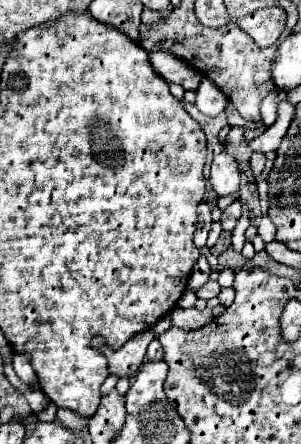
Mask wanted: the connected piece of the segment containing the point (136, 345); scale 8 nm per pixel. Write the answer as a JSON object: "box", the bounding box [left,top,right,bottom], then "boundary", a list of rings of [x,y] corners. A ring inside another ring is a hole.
{"box":[92,330,155,378],"boundary":[[[149,330],[147,334],[139,334],[131,338],[131,342],[125,342],[119,350],[113,352],[112,349],[105,345],[102,338],[97,337],[92,341],[92,346],[99,349],[109,360],[109,372],[117,374],[119,378],[123,376],[133,376],[133,372],[139,370],[139,366],[145,360],[145,352],[149,342],[155,338],[155,334]]]}

